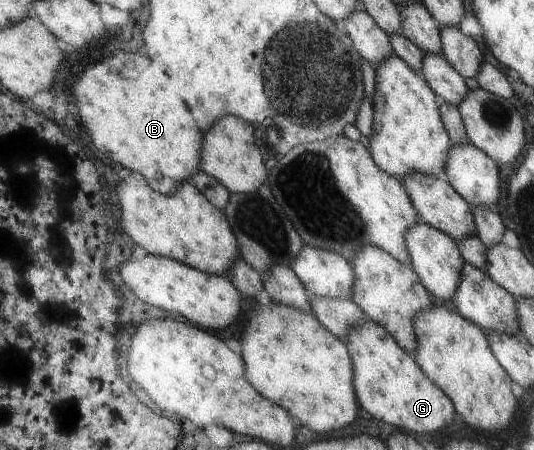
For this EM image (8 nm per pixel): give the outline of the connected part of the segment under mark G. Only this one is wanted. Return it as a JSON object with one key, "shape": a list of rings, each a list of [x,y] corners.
{"shape":[[[368,320],[356,325],[344,341],[352,358],[355,398],[372,418],[408,434],[428,434],[452,420],[450,400],[379,324]]]}

